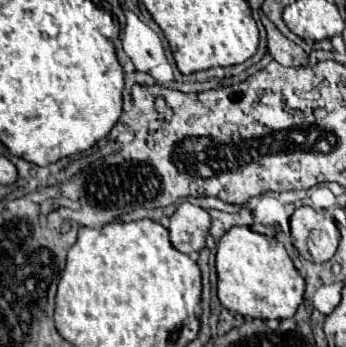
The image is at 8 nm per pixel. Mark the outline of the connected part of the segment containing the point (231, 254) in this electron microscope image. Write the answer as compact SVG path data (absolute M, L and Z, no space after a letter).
M232 227L222 235L216 253L216 271L220 303L244 317L286 319L294 315L304 299L306 283L284 245L276 237L254 233L250 227Z

